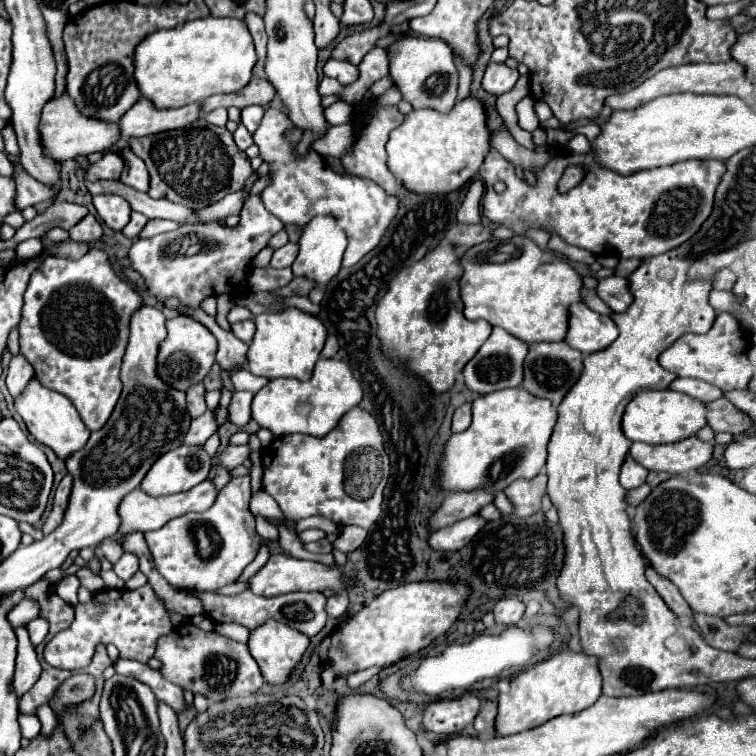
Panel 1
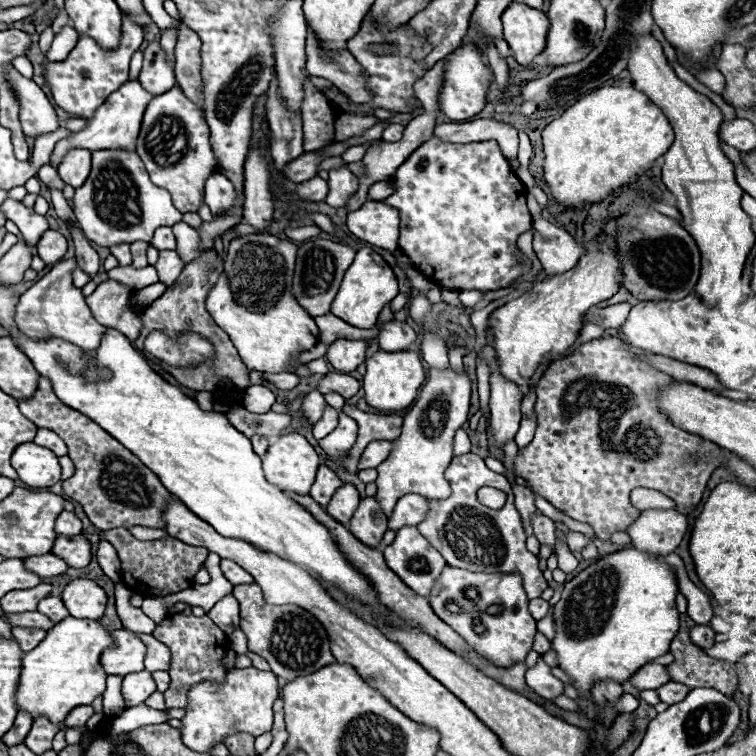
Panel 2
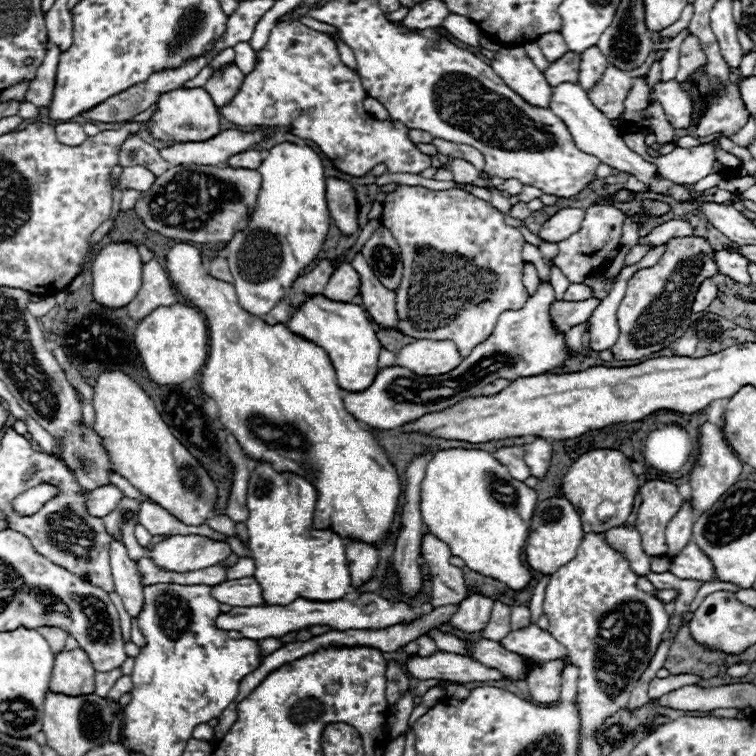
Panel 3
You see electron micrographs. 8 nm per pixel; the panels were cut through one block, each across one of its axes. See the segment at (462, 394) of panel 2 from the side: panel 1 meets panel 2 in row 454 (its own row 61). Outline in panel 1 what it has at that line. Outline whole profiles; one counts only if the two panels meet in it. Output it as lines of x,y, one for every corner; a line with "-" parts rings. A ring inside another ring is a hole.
400,36
388,46
390,58
390,78
394,86
400,90
402,98
410,102
416,110
430,108
438,112
450,112
456,102
458,90
458,70
452,60
452,50
448,44
436,38
422,38
422,36

